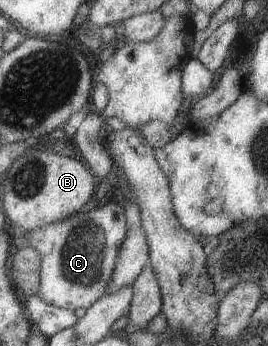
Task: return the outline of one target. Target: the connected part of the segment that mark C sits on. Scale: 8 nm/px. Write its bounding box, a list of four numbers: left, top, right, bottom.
[16,199,127,310]

